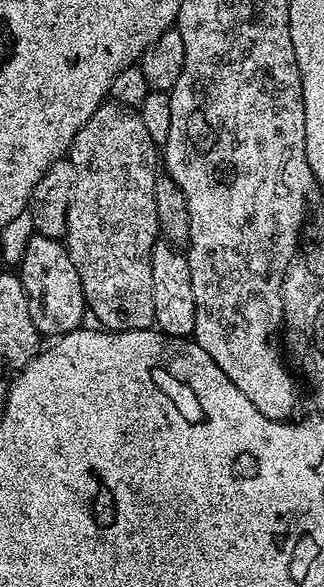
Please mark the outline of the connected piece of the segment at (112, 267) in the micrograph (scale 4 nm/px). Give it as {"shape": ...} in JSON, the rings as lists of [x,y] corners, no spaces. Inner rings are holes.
{"shape":[[[106,100],[96,109],[94,116],[90,116],[90,120],[86,120],[86,124],[82,124],[82,128],[78,128],[78,136],[74,136],[72,141],[70,160],[74,164],[76,173],[76,192],[72,196],[72,203],[68,209],[68,231],[64,234],[62,241],[68,248],[70,260],[74,260],[74,268],[78,268],[78,276],[82,280],[84,289],[84,305],[90,311],[91,317],[93,314],[100,321],[97,323],[109,332],[151,330],[154,326],[154,280],[152,279],[150,256],[152,249],[156,247],[157,241],[161,237],[158,207],[154,205],[154,188],[158,177],[158,147],[154,144],[154,140],[150,140],[150,132],[146,132],[146,124],[142,124],[139,113],[121,106],[119,102]]]}

